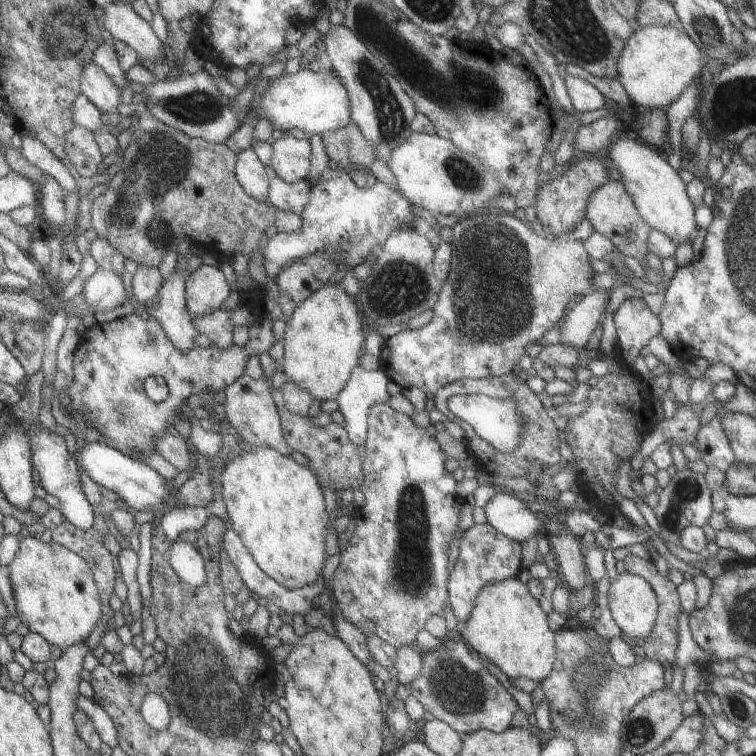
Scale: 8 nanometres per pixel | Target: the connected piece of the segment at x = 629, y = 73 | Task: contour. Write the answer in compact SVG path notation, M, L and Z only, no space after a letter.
M660 25L640 27L621 50L617 60L616 83L626 90L633 107L666 109L700 72L704 72L707 59L681 29Z

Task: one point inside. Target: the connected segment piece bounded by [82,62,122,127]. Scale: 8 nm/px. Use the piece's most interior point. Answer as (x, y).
(98, 85)

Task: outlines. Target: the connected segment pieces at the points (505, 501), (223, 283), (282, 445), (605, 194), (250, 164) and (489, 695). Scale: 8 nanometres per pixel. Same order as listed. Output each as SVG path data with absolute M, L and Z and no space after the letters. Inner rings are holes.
M496 492L484 506L487 523L500 534L519 543L542 533L547 534L545 527L540 525L540 516L544 515L531 512L524 502L526 496Z
M201 265L187 278L187 301L196 316L211 315L220 310L233 286L218 265Z
M242 375L224 390L226 414L224 418L230 422L232 428L240 433L247 444L267 446L279 453L291 456L292 449L286 444L282 429L281 418L278 414L269 384L263 379L253 379Z
M612 179L592 193L585 208L585 218L590 222L593 232L599 232L612 241L618 255L621 253L622 256L632 256L640 262L645 260L649 253L647 238L651 227L640 216L632 197L628 194L627 188L624 188L621 180Z
M248 147L237 156L235 172L248 196L254 197L257 201L266 202L271 179L252 147Z
M458 635L449 636L437 648L422 654L423 667L411 682L411 695L415 696L436 719L444 721L462 736L486 729L495 733L504 732L519 709L510 690L500 683L482 664L482 657ZM449 637L454 641L448 648Z

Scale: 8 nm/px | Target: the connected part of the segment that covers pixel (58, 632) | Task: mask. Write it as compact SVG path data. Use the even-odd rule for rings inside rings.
M38 536L26 537L9 567L18 616L31 632L43 634L52 644L66 650L86 643L105 620L104 600L92 565L71 548L56 541L47 544Z

